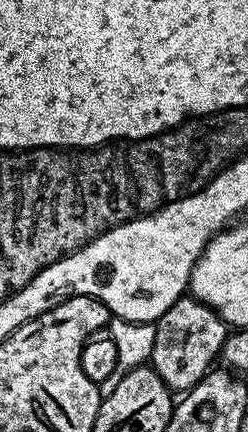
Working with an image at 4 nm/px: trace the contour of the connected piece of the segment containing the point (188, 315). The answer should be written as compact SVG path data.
M182 296L161 318L157 319L151 365L170 391L188 392L210 373L213 358L220 351L226 323L222 322L203 302L192 296Z

